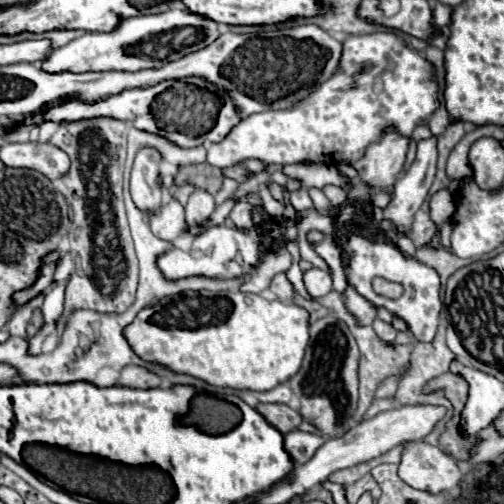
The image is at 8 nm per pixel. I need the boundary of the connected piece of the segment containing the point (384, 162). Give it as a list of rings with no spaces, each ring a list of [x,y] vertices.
[[[388,126],[382,132],[382,138],[366,148],[366,154],[354,164],[360,174],[360,182],[372,190],[392,186],[406,160],[410,138],[398,134],[394,126]]]

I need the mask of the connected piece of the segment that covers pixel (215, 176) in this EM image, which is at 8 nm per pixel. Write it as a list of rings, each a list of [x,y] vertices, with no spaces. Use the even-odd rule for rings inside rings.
[[[204,162],[204,164],[180,168],[174,182],[176,184],[192,184],[196,188],[208,190],[210,194],[216,194],[222,186],[222,174],[220,174],[220,168],[214,168],[208,162]]]

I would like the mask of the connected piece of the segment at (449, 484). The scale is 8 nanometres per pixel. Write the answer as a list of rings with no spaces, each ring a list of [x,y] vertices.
[[[408,442],[404,446],[398,476],[408,486],[426,490],[428,494],[456,496],[462,482],[462,472],[454,458],[438,446],[430,446],[426,442]]]

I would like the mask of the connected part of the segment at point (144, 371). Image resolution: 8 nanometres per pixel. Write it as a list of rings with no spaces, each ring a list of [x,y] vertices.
[[[126,366],[120,372],[120,380],[118,380],[120,386],[128,386],[128,388],[158,388],[160,382],[162,378],[144,366]]]

